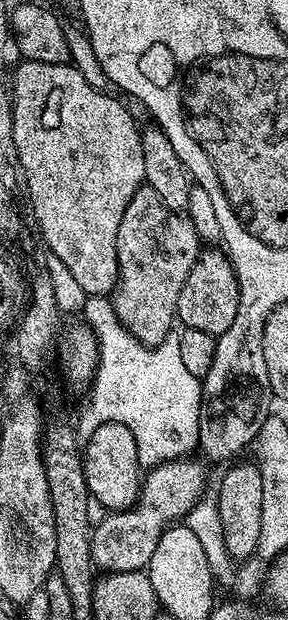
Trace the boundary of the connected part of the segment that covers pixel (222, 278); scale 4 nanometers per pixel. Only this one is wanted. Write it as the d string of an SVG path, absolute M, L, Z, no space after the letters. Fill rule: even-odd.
M216 249L199 250L196 261L192 265L192 273L188 273L188 281L184 281L184 289L180 289L177 322L199 331L202 335L217 337L226 334L232 321L236 321L238 278L234 266L230 264L230 256L225 250L212 250Z

